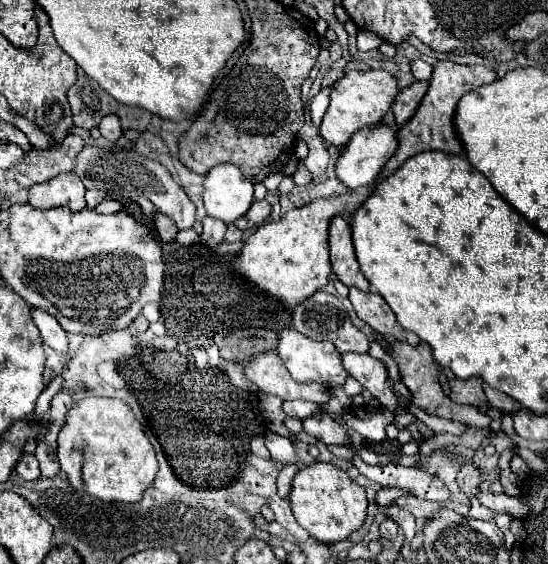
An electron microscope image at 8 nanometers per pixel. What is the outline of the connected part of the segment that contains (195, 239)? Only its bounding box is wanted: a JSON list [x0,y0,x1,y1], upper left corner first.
[175,230,200,247]

